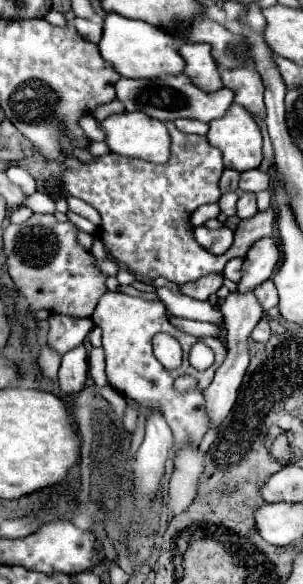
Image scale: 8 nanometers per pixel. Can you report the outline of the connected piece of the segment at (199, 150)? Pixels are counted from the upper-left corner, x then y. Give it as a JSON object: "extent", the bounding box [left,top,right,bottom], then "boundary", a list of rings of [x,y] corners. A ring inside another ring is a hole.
{"extent":[64,122,274,284],"boundary":[[[172,122],[166,124],[172,136],[172,156],[166,164],[126,158],[120,154],[106,154],[96,158],[94,164],[84,164],[78,170],[64,170],[66,190],[94,206],[102,216],[102,232],[106,252],[114,260],[126,264],[136,274],[150,278],[168,278],[170,282],[184,284],[198,280],[210,272],[222,272],[224,264],[234,257],[246,256],[248,244],[274,232],[274,210],[268,206],[256,216],[242,220],[234,231],[230,249],[222,254],[210,254],[194,240],[190,232],[190,214],[208,202],[218,200],[218,180],[224,172],[222,152],[208,144],[206,136],[182,134]]]}

